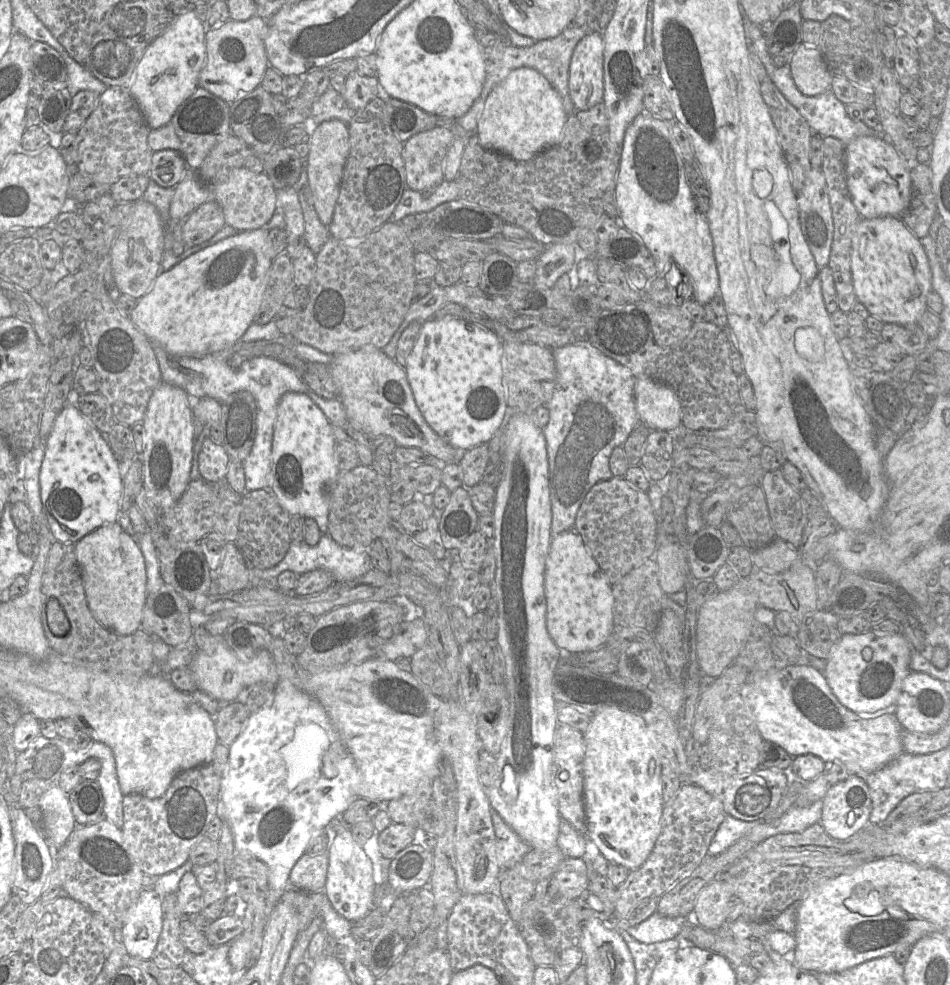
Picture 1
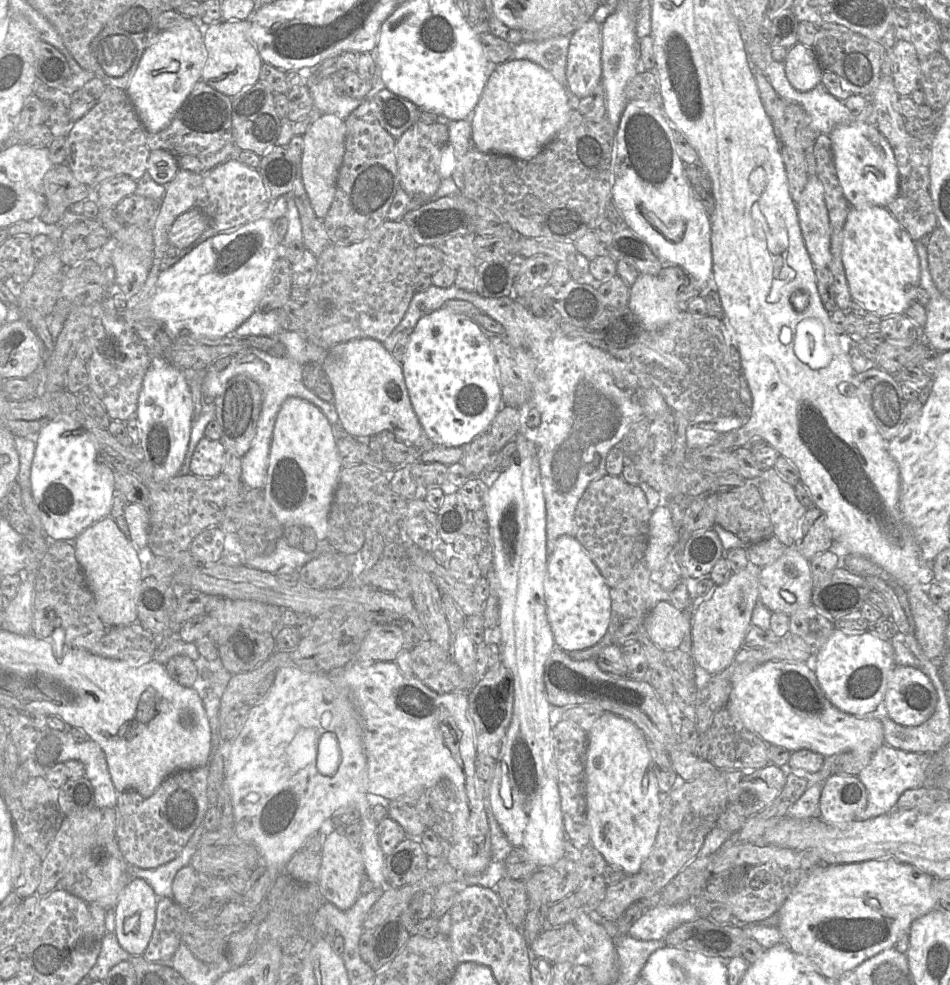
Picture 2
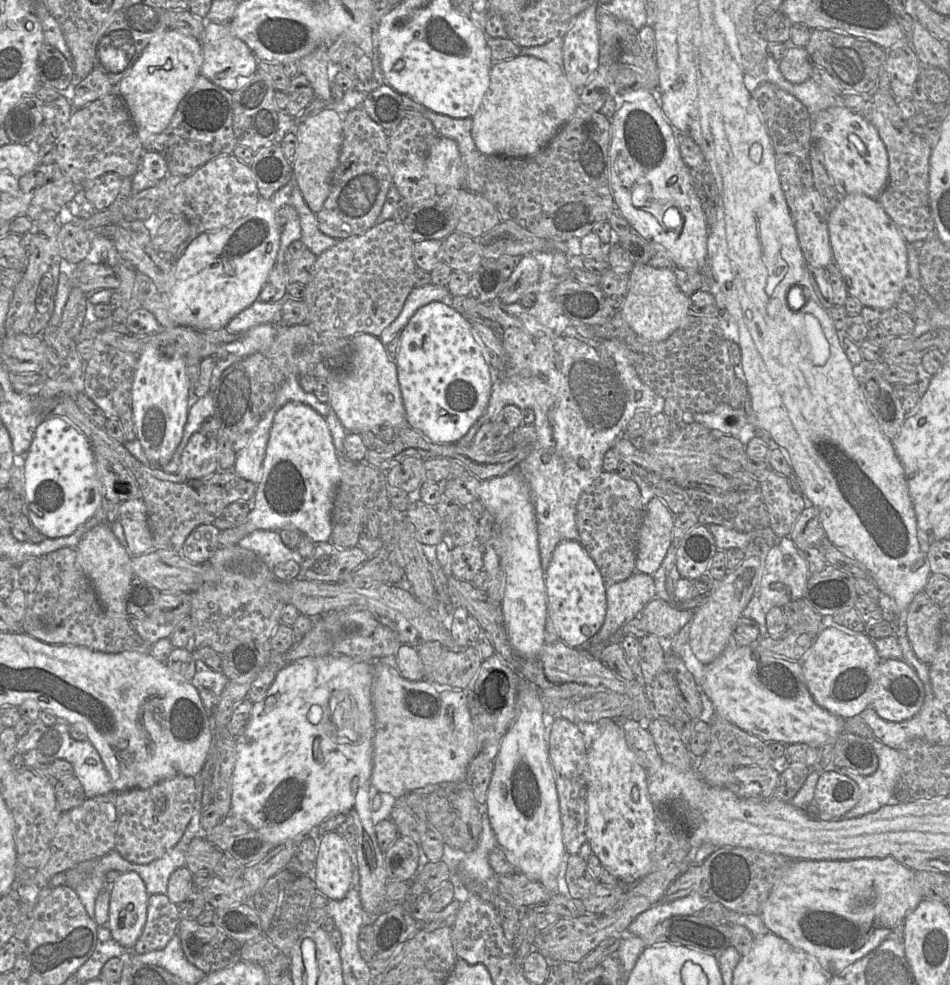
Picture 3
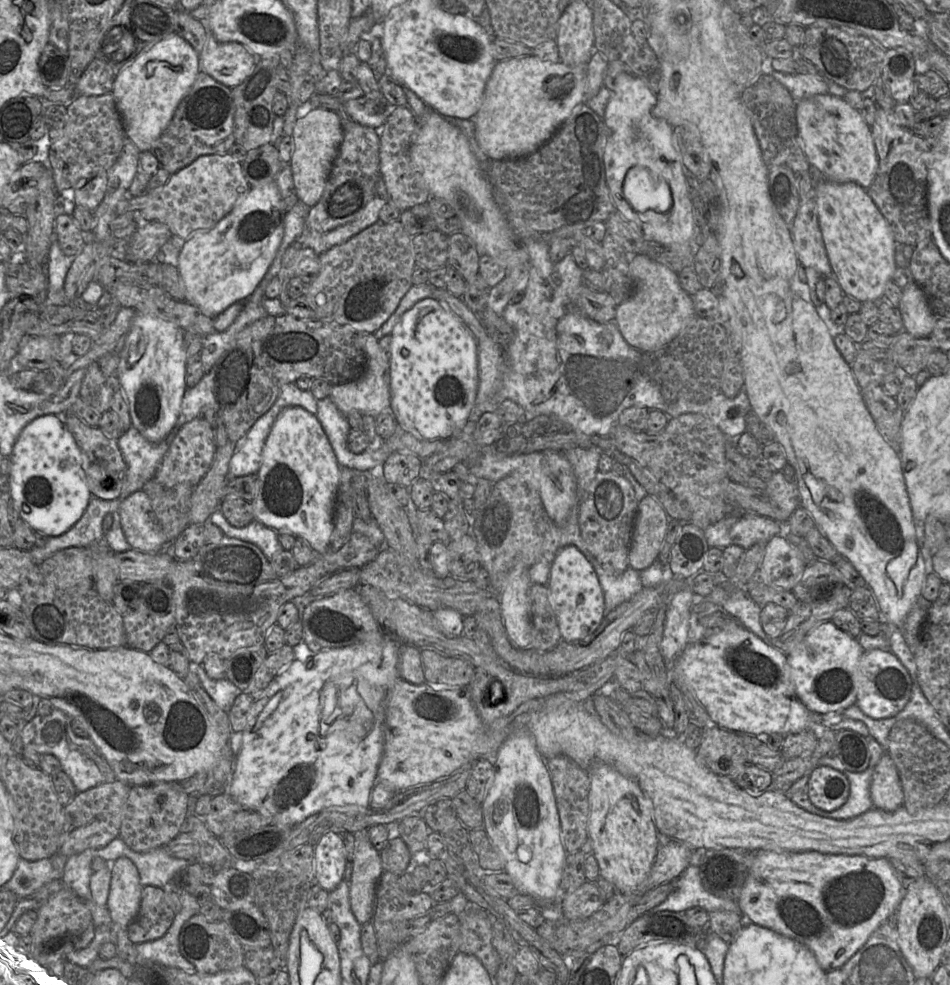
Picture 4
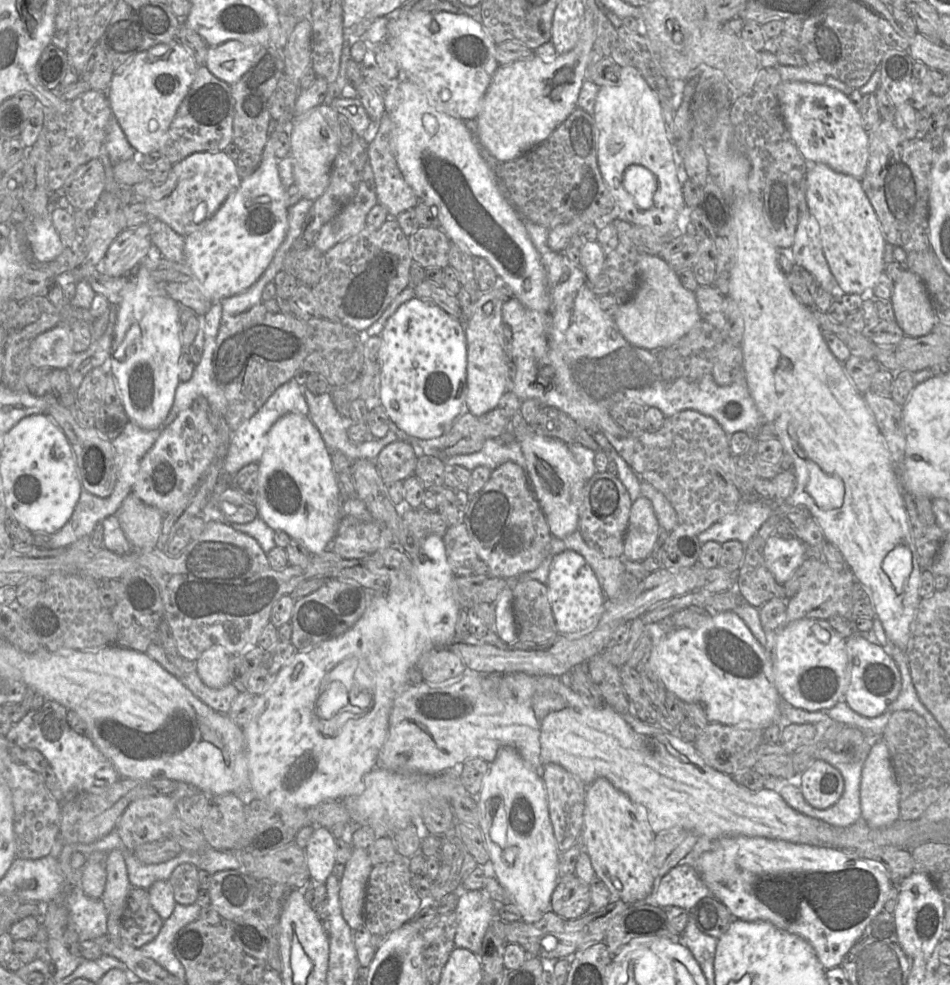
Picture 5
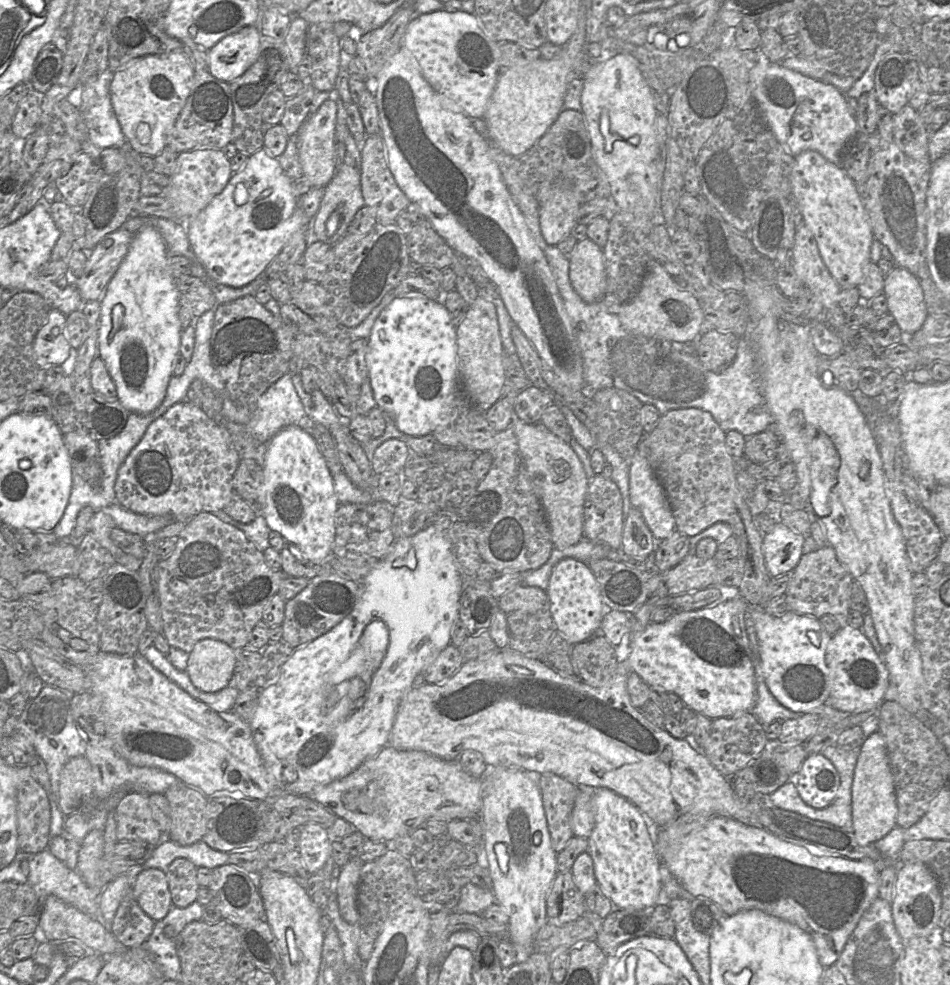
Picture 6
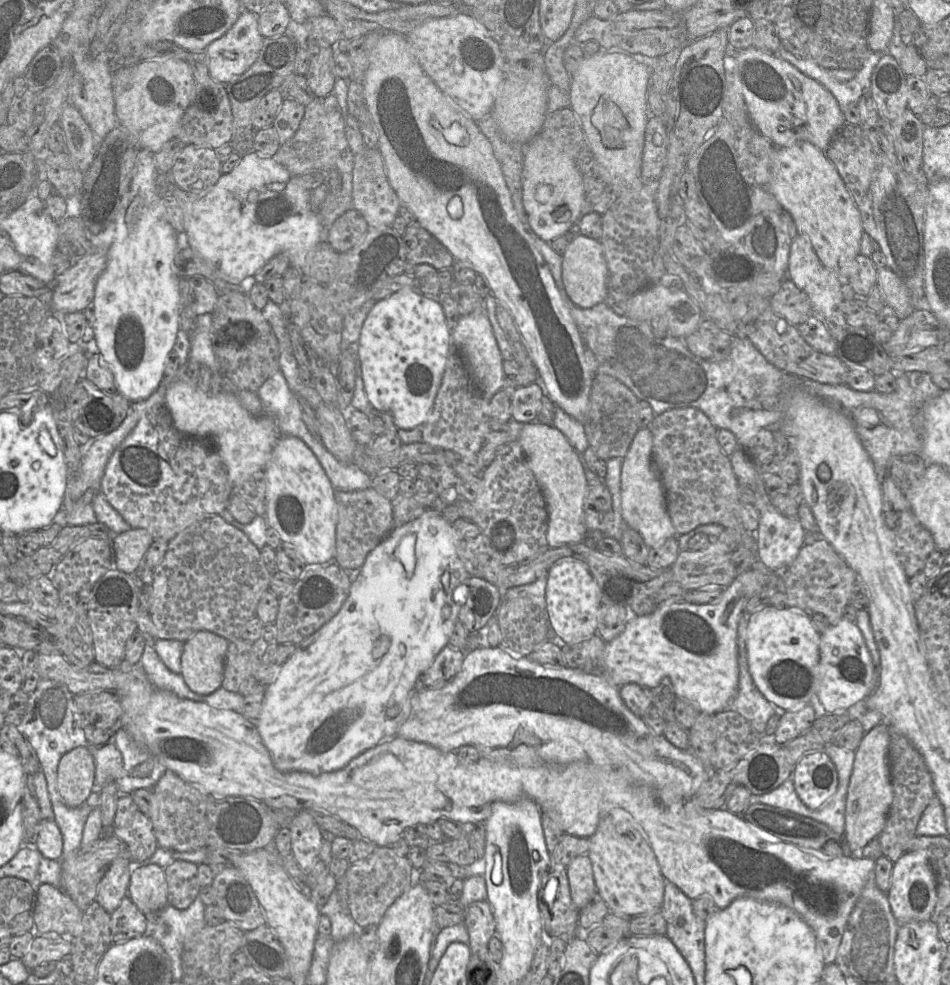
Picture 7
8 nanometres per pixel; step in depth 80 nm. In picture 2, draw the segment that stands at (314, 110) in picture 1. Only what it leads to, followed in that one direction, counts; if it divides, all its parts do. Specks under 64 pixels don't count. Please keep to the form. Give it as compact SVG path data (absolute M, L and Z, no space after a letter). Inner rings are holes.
M314 73L307 83L313 99L314 109L322 114L333 114L343 121L362 103L363 99L339 95L333 85L332 77L316 78Z

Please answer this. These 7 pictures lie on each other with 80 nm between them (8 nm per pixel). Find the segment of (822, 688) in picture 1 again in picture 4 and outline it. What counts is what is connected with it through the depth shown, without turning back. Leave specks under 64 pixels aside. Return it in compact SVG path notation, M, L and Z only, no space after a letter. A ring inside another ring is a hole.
M726 619L726 624L701 642L689 643L670 668L670 678L679 689L693 691L712 723L736 733L754 736L777 733L786 736L810 729L819 715L810 712L798 698L787 655L758 638L735 619Z

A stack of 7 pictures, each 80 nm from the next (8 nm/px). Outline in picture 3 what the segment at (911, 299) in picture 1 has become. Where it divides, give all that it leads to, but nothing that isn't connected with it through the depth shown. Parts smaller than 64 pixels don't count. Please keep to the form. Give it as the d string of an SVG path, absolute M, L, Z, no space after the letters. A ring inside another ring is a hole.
M860 193L847 195L828 213L827 224L833 261L843 275L848 296L879 311L896 307L908 276L907 242L878 200Z

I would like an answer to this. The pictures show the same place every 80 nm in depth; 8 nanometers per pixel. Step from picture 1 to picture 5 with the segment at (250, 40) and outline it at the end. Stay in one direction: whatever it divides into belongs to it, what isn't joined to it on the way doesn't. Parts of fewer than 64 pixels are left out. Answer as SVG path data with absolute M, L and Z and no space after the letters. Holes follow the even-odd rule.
M229 40L219 46L208 46L205 66L218 79L232 85L252 67L258 47Z

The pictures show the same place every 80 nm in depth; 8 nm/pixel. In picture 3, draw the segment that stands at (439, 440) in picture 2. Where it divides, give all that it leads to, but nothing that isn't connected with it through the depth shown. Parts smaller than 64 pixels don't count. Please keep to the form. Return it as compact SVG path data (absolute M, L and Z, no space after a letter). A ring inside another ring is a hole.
M433 301L415 312L400 339L395 364L406 424L428 441L457 443L486 409L494 385L470 321L449 303Z

